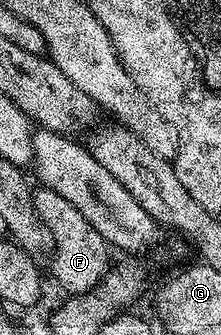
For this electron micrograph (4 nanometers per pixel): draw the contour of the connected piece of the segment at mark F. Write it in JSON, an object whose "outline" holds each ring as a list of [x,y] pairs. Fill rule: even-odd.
{"outline":[[[38,186],[33,192],[33,200],[39,217],[43,217],[43,225],[51,229],[51,237],[55,241],[51,262],[58,285],[63,290],[69,291],[65,293],[70,296],[87,293],[103,278],[111,266],[110,244],[106,243],[104,237],[93,228],[91,221],[87,221],[87,217],[83,217],[83,213],[79,213],[79,209],[71,205],[71,201],[59,197],[59,193],[55,193],[51,188]]]}

